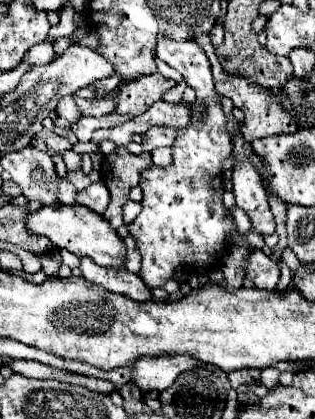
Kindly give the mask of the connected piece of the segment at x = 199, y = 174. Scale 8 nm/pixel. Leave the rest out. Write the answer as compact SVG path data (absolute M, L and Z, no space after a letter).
M165 36L159 38L157 48L155 48L157 58L167 62L177 72L181 72L185 82L197 92L195 104L201 104L203 112L197 112L195 118L189 122L189 126L177 132L177 140L173 144L173 164L169 168L151 166L151 168L143 170L143 174L141 174L139 186L143 188L143 202L141 202L143 210L129 224L129 232L131 232L131 236L137 238L137 248L143 256L143 266L141 266L139 276L143 278L143 282L149 288L159 288L167 278L173 276L175 268L179 268L179 266L191 268L191 270L205 270L211 266L219 266L221 258L227 250L225 240L235 228L235 224L229 218L225 218L227 208L223 206L223 198L221 198L223 196L221 168L223 168L223 160L229 158L229 154L233 150L233 142L225 130L225 114L223 114L221 102L217 98L215 86L213 86L209 60L203 54L203 50L199 50L199 48L201 46L197 46L193 40L175 42L173 38L165 38Z

